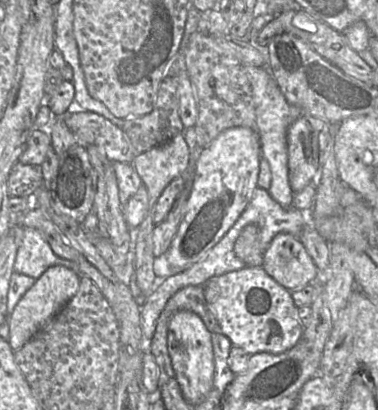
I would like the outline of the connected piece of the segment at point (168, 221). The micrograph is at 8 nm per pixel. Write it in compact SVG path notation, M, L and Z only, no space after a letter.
M197 145L190 154L188 166L182 174L183 187L166 218L161 223L155 225L153 229L153 255L155 257L160 256L167 251L178 230L185 212L187 199L193 186L195 163L202 149L203 148Z

